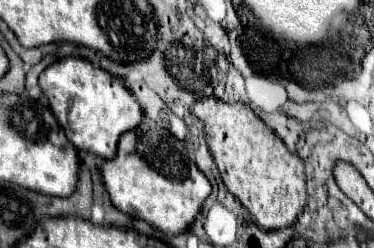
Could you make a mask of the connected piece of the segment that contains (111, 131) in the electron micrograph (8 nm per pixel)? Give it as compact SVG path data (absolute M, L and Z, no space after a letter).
M63 58L53 62L41 72L39 86L49 98L49 106L69 142L79 150L87 150L105 160L117 154L121 134L137 128L143 120L143 110L123 80L83 58Z

